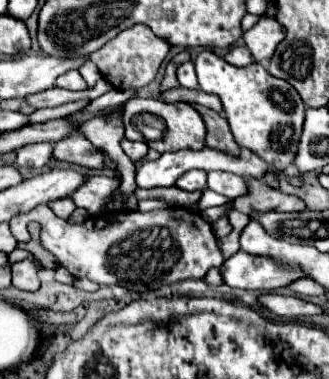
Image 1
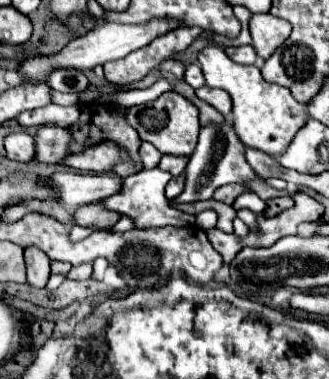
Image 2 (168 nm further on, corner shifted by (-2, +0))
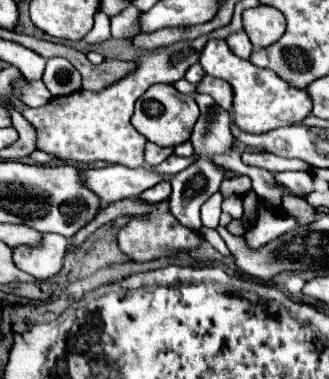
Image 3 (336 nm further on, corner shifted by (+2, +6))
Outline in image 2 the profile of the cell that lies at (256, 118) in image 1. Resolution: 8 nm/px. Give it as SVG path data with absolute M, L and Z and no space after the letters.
M207 46L199 52L199 66L205 74L207 86L221 88L229 92L233 100L233 124L243 144L249 148L263 150L267 154L281 154L293 136L305 126L307 112L301 102L297 102L291 92L279 84L265 82L257 66L243 66L233 62L221 46Z

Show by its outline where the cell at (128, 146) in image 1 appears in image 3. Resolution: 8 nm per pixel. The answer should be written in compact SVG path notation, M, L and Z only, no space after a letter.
M147 142L145 144L145 164L159 164L161 160L165 160L167 156L171 156L171 152L173 152L173 148L161 148L161 146L157 146L157 144L151 144L151 142Z

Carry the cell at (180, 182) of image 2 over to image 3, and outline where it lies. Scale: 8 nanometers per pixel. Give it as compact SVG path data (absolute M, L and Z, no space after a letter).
M163 180L161 184L155 184L153 188L145 190L139 198L143 198L145 202L161 202L161 200L167 200L171 194L171 184L167 180Z

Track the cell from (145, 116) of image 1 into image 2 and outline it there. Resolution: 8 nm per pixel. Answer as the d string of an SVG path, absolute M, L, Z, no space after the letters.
M165 92L157 100L133 106L127 112L127 122L137 130L141 140L151 142L159 152L173 154L173 156L189 156L197 146L199 134L199 110L187 98L177 92Z

